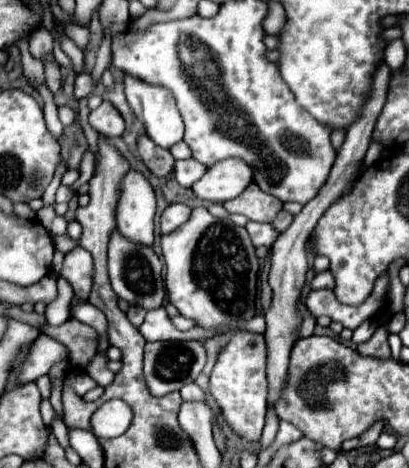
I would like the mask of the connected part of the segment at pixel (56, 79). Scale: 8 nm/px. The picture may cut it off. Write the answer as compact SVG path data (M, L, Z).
M48 56L46 62L44 62L44 68L46 68L46 84L50 88L52 94L56 94L62 86L62 74L60 74L60 66L56 66L54 58Z

